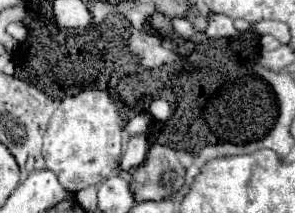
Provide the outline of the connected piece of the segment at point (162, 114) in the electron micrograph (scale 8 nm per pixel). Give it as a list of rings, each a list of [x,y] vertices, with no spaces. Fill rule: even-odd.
[[[163,99],[154,100],[149,107],[152,117],[160,122],[166,122],[172,115],[172,108],[170,104]]]

